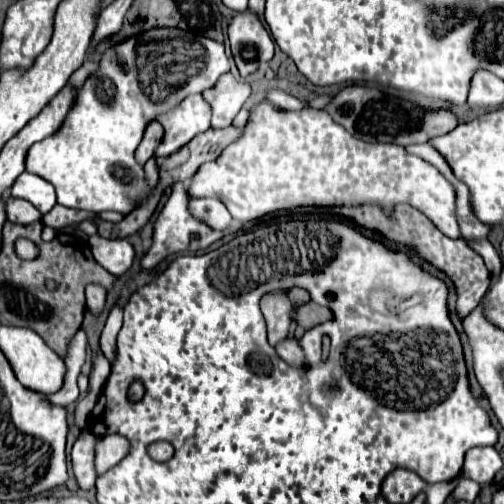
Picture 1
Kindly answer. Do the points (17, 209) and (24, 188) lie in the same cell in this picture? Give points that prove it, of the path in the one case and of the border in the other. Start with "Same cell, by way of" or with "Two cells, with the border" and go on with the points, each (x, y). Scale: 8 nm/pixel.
Two cells, with the border (9, 196), (27, 200), (43, 215)

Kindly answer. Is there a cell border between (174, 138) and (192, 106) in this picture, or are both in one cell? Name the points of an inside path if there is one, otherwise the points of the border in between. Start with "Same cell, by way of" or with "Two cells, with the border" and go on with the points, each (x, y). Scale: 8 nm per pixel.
Same cell, by way of (183, 124)

